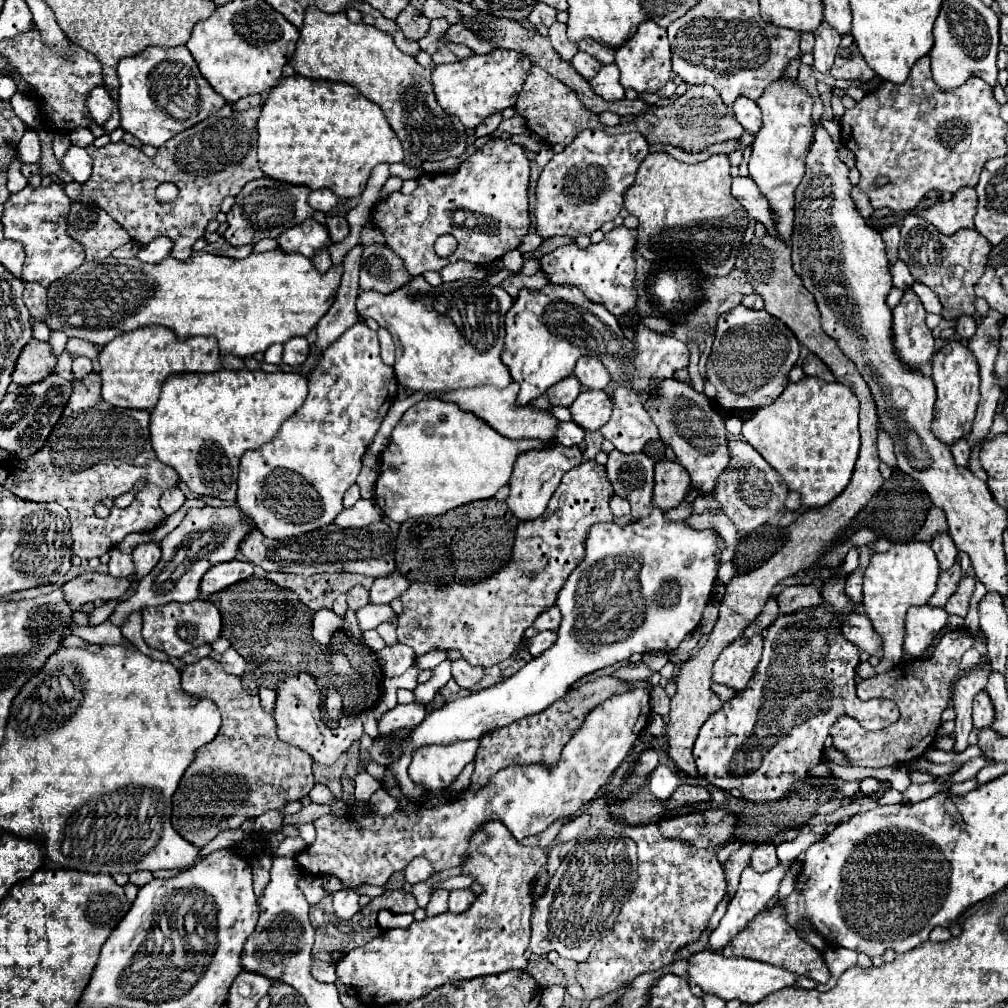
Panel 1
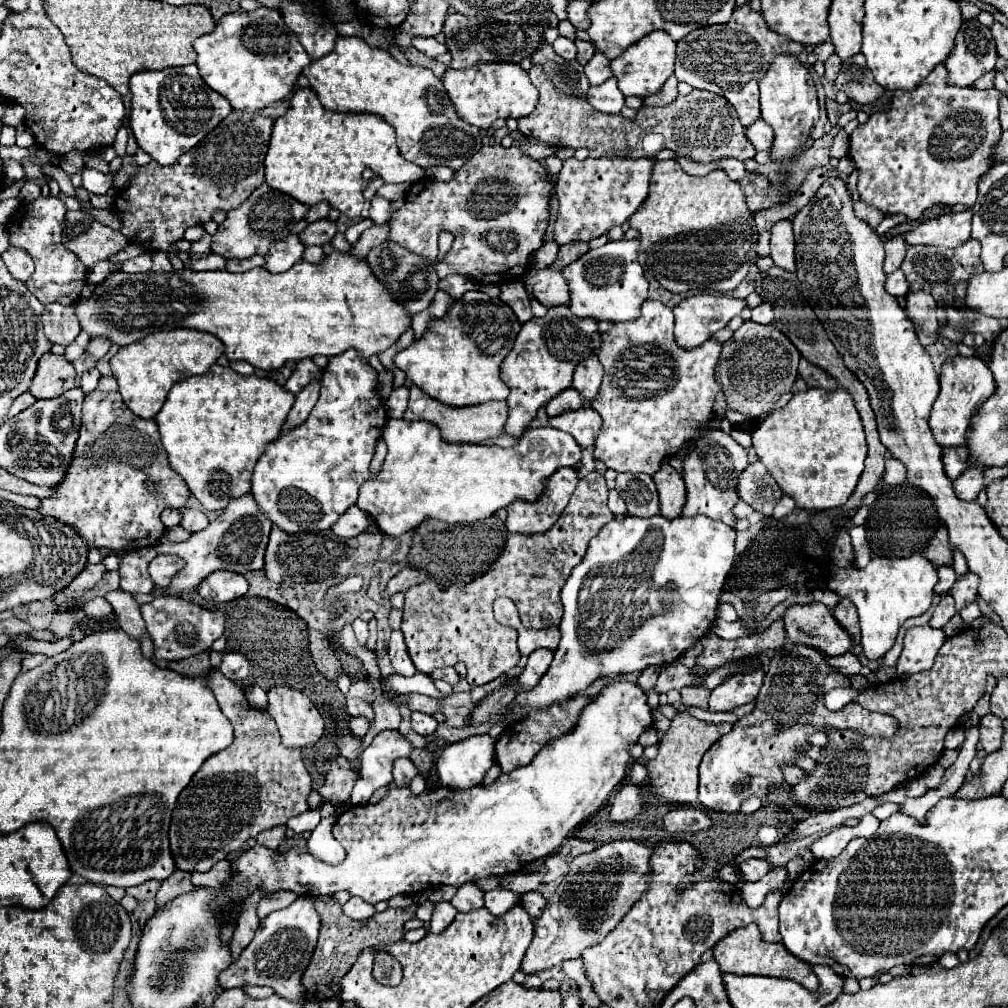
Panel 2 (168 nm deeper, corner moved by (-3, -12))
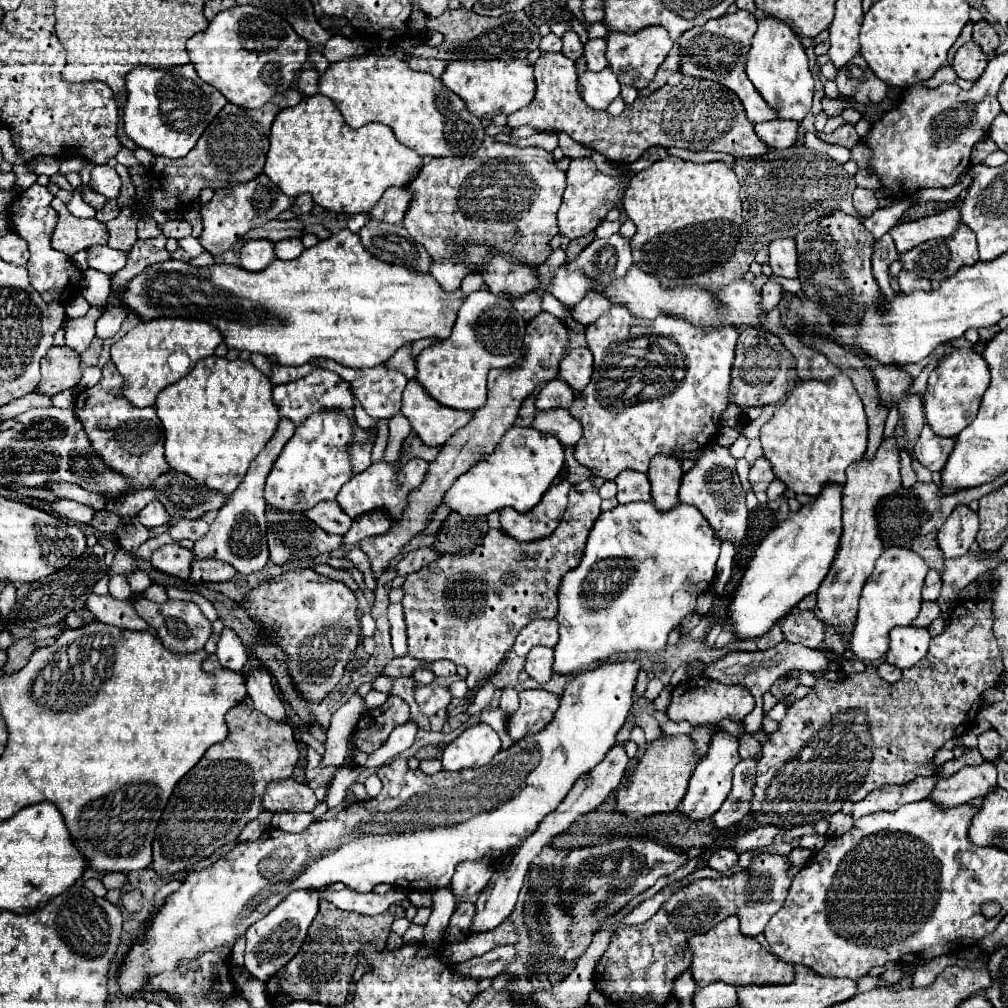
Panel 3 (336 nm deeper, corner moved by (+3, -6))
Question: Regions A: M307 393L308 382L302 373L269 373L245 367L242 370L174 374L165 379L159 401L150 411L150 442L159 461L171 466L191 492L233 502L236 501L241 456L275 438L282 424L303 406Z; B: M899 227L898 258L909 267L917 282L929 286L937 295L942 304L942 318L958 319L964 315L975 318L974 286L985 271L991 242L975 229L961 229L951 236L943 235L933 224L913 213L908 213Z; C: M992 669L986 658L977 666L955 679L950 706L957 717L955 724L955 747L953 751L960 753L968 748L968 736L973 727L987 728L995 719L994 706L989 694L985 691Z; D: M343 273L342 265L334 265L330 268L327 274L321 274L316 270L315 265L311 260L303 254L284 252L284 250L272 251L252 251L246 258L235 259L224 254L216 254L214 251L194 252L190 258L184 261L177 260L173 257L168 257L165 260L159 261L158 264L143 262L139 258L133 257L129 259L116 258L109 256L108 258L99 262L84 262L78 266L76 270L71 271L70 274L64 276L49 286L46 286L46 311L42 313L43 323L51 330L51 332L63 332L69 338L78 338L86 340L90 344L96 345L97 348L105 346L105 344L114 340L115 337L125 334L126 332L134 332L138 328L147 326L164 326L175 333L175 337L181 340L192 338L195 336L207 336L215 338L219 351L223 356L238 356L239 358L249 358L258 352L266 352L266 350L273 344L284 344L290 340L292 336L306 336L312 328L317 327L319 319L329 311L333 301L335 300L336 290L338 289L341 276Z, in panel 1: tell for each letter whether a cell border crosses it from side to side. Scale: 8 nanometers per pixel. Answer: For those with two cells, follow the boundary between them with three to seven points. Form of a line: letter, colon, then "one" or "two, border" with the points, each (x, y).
A: one
B: one
C: two, border (984, 689), (981, 689), (974, 696), (971, 703), (971, 719), (974, 726)
D: one

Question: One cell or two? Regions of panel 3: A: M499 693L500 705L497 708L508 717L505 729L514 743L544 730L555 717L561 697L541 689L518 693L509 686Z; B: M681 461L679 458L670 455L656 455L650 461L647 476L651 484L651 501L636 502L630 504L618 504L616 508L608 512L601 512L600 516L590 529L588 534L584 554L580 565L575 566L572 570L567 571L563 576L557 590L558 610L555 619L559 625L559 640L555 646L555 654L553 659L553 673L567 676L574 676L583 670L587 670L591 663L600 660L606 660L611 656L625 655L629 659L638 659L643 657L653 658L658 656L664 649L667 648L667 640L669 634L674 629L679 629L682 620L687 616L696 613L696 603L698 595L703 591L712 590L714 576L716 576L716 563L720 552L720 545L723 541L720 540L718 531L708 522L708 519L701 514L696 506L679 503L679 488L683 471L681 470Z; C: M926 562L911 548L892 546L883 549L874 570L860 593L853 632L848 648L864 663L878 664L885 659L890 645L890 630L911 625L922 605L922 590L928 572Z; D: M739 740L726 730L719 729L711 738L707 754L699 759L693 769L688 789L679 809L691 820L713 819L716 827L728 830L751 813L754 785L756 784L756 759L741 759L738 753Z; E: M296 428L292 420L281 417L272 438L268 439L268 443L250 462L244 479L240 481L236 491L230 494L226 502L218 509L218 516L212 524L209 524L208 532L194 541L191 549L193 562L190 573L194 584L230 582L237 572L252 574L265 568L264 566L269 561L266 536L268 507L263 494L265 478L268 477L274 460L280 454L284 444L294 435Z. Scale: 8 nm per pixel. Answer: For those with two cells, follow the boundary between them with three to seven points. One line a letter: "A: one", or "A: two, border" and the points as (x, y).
A: two, border (519, 693), (518, 706), (507, 716)
B: two, border (650, 501), (660, 511), (670, 509), (679, 503)
C: one
D: two, border (741, 759), (732, 770), (731, 790), (713, 814), (713, 818)
E: two, border (193, 561), (204, 558), (219, 559), (226, 561), (237, 571)

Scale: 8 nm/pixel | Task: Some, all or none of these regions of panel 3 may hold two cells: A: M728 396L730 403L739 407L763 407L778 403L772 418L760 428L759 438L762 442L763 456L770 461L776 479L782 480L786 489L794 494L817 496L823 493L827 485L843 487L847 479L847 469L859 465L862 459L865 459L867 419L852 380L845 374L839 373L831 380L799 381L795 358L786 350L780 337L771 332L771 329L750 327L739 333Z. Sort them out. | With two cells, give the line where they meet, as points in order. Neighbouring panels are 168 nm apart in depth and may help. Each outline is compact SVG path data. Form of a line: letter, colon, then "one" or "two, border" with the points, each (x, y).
A: two, border (798, 380), (789, 392), (780, 404)

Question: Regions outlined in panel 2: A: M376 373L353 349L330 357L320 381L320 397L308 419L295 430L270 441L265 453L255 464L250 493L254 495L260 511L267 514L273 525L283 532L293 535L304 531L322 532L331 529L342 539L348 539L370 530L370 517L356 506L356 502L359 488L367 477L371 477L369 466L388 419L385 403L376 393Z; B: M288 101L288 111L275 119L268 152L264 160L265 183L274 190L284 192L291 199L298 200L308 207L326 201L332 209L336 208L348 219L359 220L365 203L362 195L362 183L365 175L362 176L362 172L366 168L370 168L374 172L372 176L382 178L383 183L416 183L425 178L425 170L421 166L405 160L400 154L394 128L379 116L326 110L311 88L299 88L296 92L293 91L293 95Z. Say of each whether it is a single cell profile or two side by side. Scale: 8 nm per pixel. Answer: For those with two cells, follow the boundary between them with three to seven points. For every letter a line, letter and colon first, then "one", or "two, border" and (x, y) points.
A: two, border (355, 505), (352, 504), (331, 528)
B: one

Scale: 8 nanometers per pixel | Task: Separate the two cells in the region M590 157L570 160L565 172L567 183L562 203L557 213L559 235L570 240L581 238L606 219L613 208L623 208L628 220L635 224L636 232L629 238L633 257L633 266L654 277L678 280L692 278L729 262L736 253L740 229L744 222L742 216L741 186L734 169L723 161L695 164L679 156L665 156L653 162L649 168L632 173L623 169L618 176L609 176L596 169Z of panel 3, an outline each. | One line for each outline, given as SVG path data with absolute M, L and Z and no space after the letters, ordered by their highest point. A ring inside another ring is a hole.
M665 156L649 168L635 173L623 198L623 211L635 224L636 232L629 238L633 266L654 277L678 280L692 278L729 262L736 253L742 216L741 186L734 169L723 161L695 164L679 156Z
M580 157L571 159L565 172L567 183L557 213L557 224L559 235L566 236L570 240L593 233L593 230L606 219L610 210L621 209L626 190L635 176L635 173L626 169L621 170L618 176L609 176L596 168L595 162L590 157Z

